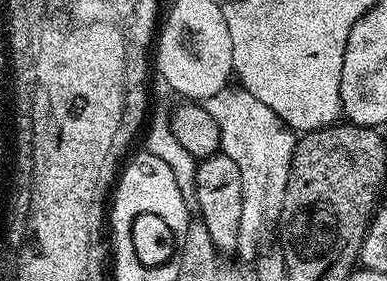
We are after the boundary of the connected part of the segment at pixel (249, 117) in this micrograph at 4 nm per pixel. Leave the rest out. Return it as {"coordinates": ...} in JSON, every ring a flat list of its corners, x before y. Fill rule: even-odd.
{"coordinates":[[229,84,222,92,203,99,202,104,218,124,220,150,226,156,230,156,230,160,238,164,238,172,242,172,242,222,238,224,235,253,241,254,248,264,252,264,261,253,260,241,264,238,264,231,267,230,268,225,271,223,273,225,279,219,282,200,285,198,286,180,289,179,290,164,293,162,293,152,298,138,295,131,292,131,276,112,266,108,266,104,258,100,258,96,252,96,252,102,256,102,252,110,248,110,248,106,238,106,237,103,244,102,244,98,248,98,249,94,250,92,243,86],[224,98,228,98,228,102,232,102,232,107,238,106,238,109,228,110]]}

